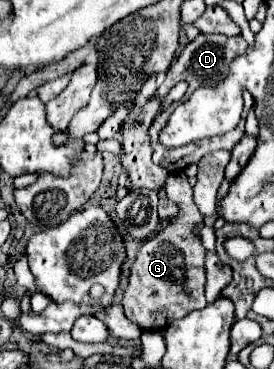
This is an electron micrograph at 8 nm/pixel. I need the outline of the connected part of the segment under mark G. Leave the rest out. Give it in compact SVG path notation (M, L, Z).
M185 172L169 174L165 184L165 194L171 202L177 204L179 212L171 222L161 228L155 236L147 238L141 248L135 264L131 266L129 286L123 294L125 316L139 324L143 330L165 328L167 324L183 318L193 310L207 306L205 302L205 246L195 234L197 226L203 226L203 216L195 208L191 196L191 184L187 182Z

